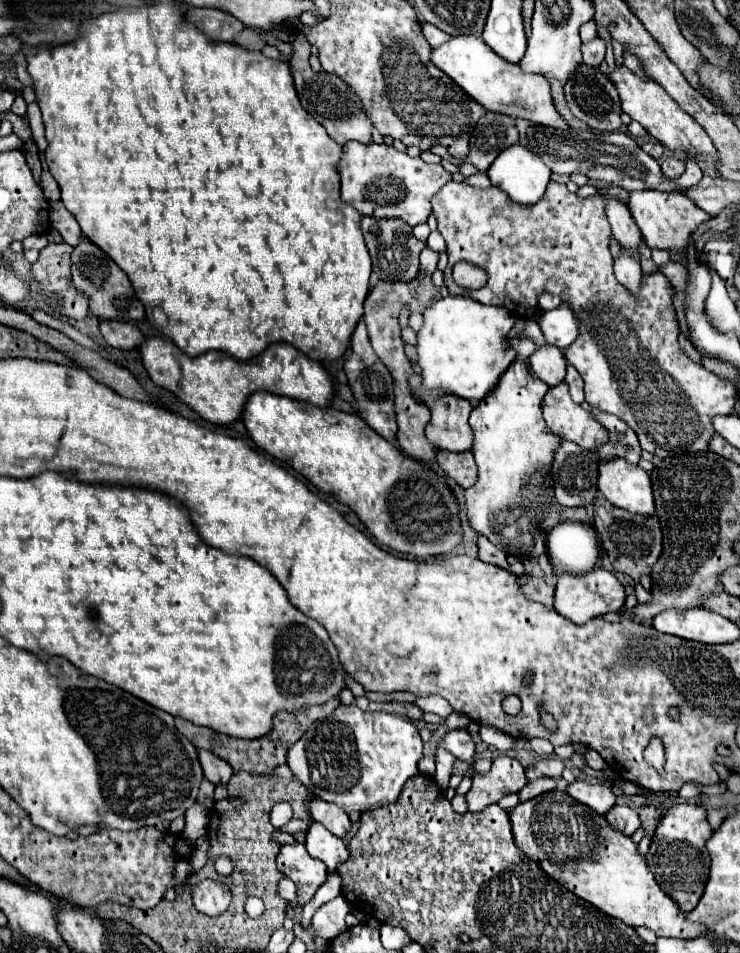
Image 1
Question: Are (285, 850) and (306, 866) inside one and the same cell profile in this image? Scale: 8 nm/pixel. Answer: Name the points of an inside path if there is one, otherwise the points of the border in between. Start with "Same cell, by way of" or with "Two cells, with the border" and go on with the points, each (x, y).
Same cell, by way of (296, 859)

